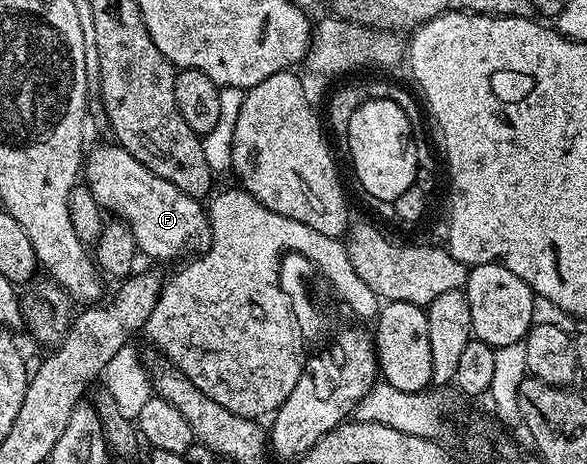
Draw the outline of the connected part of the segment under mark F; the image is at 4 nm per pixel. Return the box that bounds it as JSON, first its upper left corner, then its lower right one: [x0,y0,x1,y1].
[85,145,211,258]

